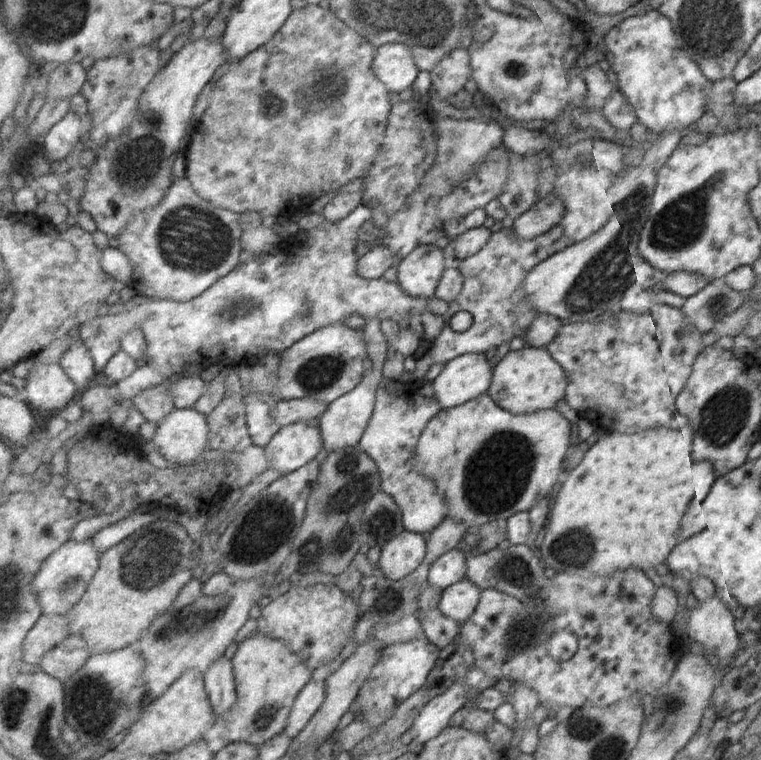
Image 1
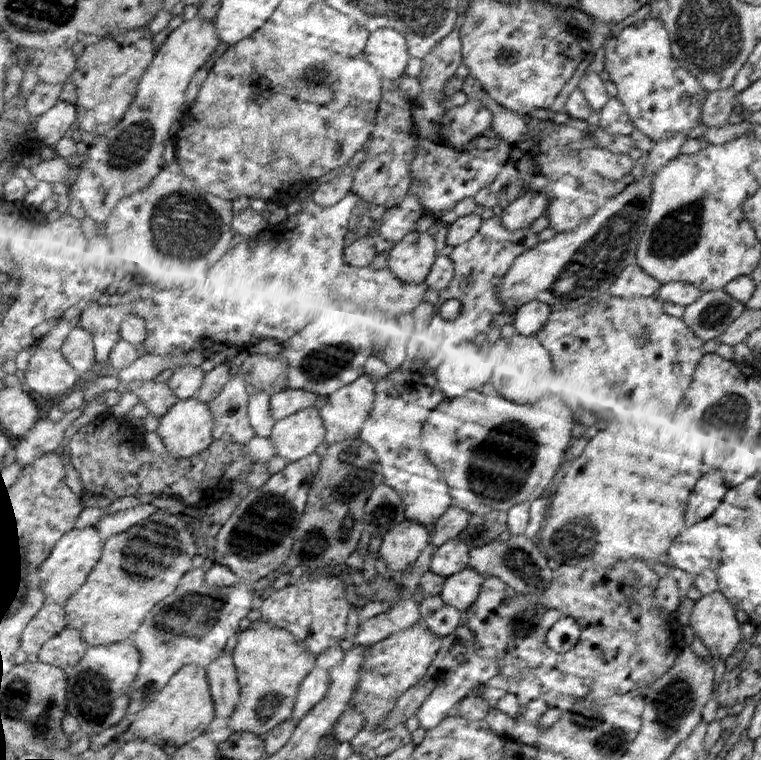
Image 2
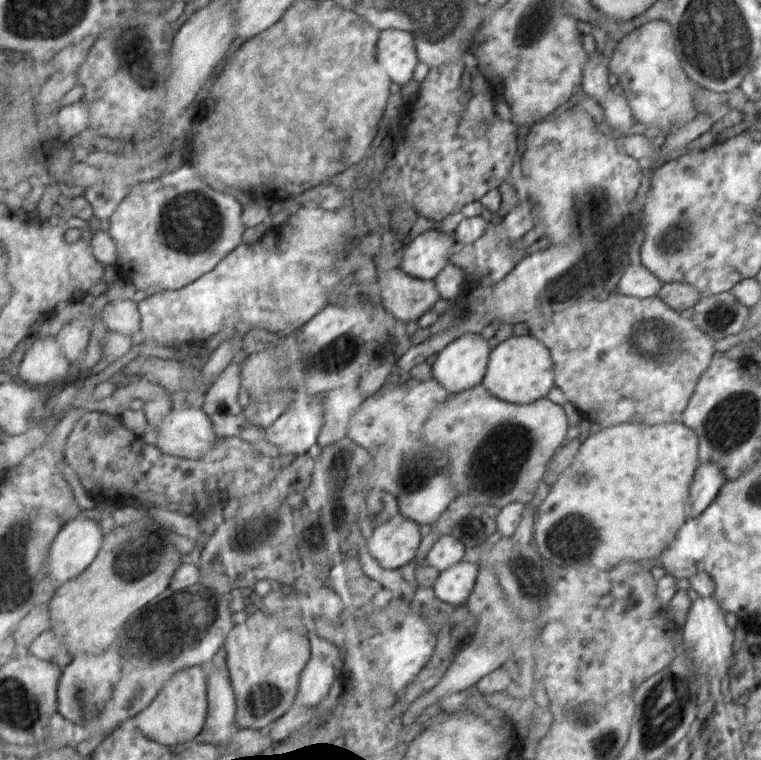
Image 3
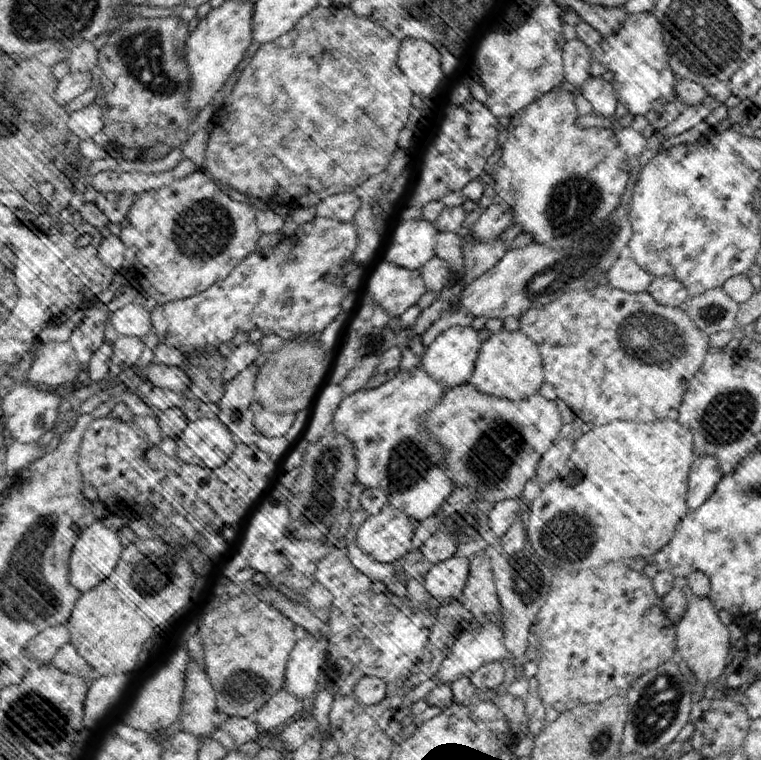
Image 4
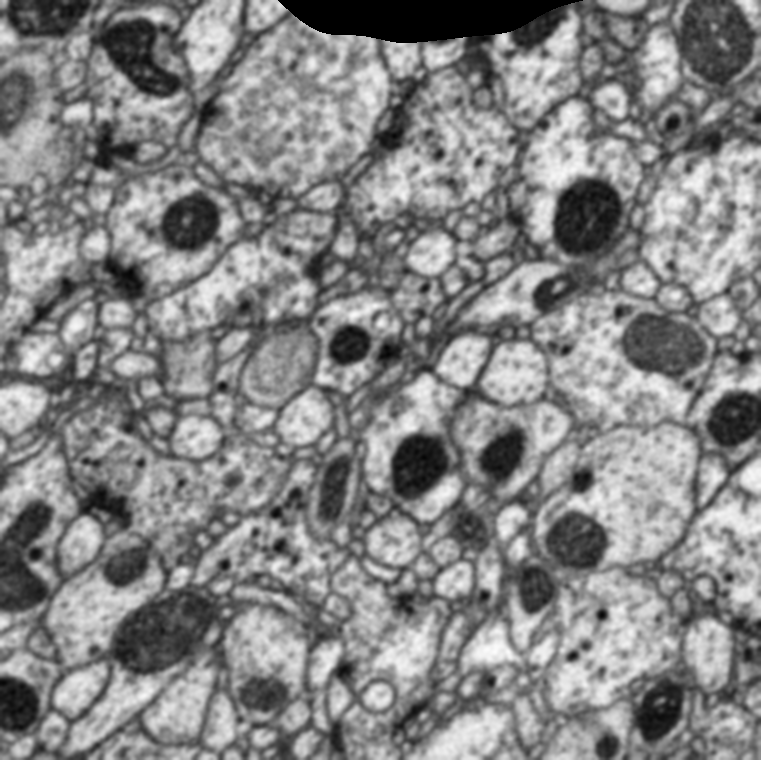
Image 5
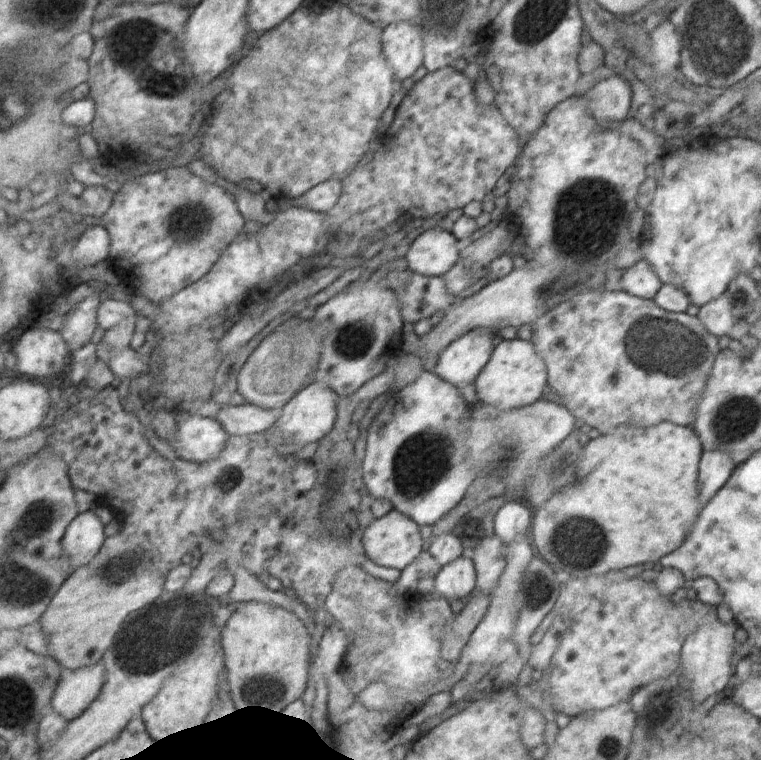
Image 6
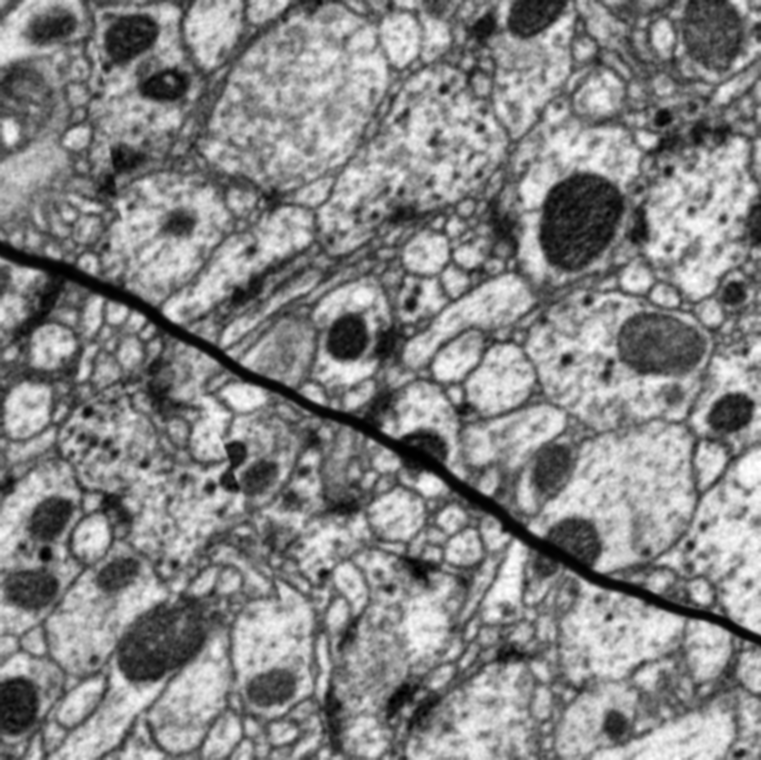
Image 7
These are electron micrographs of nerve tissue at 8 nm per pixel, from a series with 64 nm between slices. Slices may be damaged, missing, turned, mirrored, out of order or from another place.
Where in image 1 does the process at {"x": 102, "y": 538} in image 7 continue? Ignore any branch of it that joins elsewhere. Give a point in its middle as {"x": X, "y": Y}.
{"x": 63, "y": 582}

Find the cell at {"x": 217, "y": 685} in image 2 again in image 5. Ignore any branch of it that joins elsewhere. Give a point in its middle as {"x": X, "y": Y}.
{"x": 220, "y": 731}

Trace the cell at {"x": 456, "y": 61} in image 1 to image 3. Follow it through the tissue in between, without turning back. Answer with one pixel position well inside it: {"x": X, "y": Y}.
{"x": 442, "y": 163}

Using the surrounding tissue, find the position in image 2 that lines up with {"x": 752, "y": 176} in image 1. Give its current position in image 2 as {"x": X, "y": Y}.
{"x": 750, "y": 185}

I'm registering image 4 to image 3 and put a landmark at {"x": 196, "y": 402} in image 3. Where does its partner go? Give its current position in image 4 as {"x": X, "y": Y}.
{"x": 210, "y": 410}

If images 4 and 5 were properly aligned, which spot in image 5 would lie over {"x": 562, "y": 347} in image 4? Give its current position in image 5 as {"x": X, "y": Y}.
{"x": 571, "y": 352}

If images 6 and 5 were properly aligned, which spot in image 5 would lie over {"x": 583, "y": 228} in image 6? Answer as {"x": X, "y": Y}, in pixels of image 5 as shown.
{"x": 583, "y": 228}

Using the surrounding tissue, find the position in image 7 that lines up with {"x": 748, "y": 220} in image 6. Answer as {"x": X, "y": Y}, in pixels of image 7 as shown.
{"x": 742, "y": 216}

